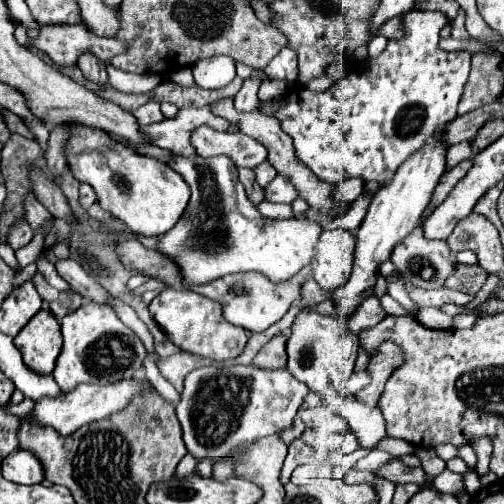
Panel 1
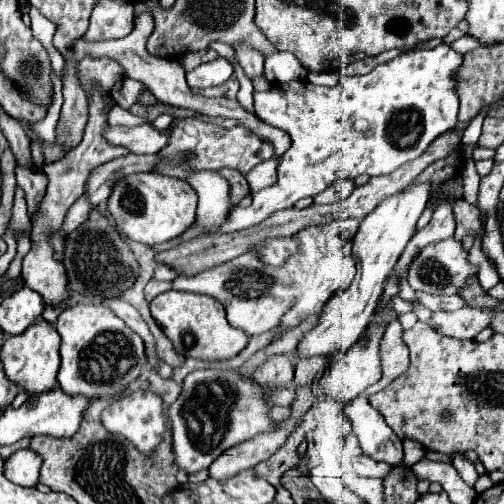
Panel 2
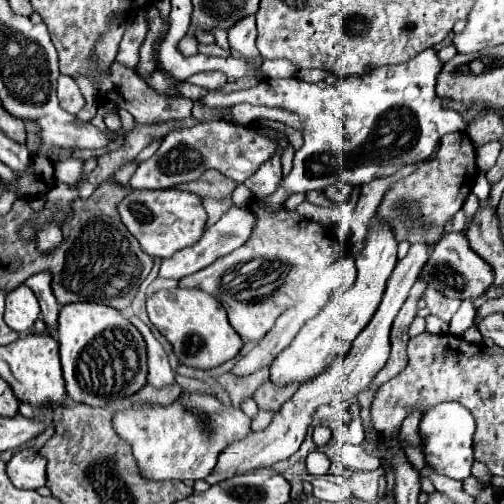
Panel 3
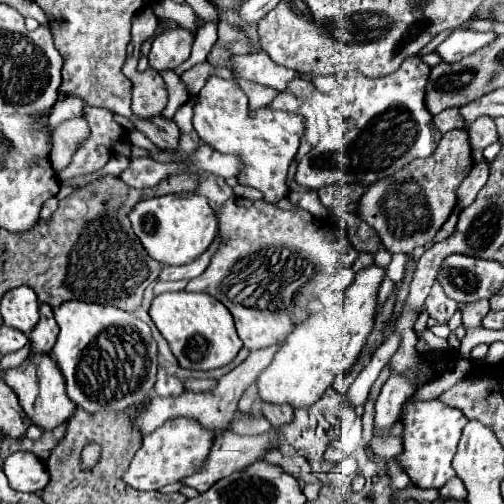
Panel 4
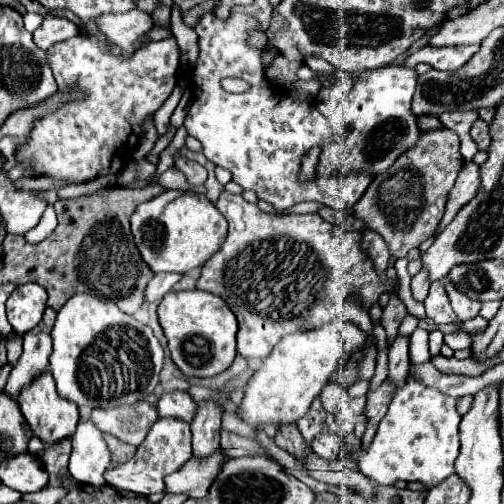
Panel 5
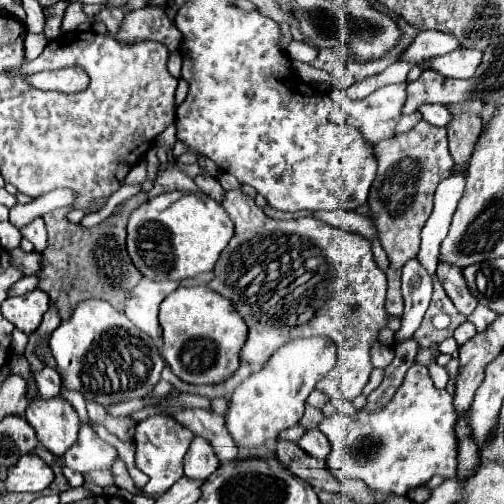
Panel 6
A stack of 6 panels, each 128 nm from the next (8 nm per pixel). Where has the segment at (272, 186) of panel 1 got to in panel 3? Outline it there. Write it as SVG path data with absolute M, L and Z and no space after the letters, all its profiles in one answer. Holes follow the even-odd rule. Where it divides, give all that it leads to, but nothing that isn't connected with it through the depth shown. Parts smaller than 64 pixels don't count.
M428 48L404 64L376 68L364 76L338 78L332 86L326 82L310 84L298 78L266 78L248 90L232 94L210 92L202 98L202 104L214 108L248 102L254 106L284 108L304 118L304 142L302 148L294 152L290 174L284 176L276 192L260 200L264 212L276 212L284 206L288 196L298 192L306 194L312 190L324 190L338 180L368 184L376 178L392 176L408 164L426 160L444 134L464 132L468 124L462 120L462 114L452 108L444 108L442 98L436 96L436 76L442 66L444 64L436 51ZM232 206L228 212L224 212L224 216L212 224L210 228L206 228L206 232L202 234L202 238L192 246L192 248L184 248L180 252L176 252L176 256L168 258L168 260L162 260L162 268L160 268L160 276L162 278L174 278L174 280L180 280L184 276L190 276L206 266L210 266L216 258L224 256L224 254L230 254L232 250L236 250L238 246L242 246L252 230L256 226L256 212L252 212L252 208L236 208Z

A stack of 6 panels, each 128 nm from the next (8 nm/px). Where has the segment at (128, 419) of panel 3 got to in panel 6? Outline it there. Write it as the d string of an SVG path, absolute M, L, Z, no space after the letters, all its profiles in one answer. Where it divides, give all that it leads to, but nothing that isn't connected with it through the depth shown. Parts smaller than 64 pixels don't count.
M152 416L136 426L136 468L150 478L144 486L144 494L164 494L184 474L182 462L192 438L194 434L172 416Z

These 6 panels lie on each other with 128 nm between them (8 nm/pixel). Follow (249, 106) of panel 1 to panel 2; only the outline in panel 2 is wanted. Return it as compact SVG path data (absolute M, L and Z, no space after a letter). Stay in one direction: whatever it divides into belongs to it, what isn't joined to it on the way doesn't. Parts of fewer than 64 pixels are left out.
M236 46L236 54L238 54L238 62L240 62L244 74L250 80L264 74L264 58L262 58L260 52L256 52L252 48L246 48L246 46Z

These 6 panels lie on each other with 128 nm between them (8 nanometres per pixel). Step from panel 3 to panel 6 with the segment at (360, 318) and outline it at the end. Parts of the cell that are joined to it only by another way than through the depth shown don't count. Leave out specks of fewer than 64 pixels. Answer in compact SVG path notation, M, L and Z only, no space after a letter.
M310 336L282 344L262 370L250 374L230 396L226 426L238 446L260 446L274 442L280 430L296 426L304 416L304 404L320 378L334 368L336 346L328 338Z

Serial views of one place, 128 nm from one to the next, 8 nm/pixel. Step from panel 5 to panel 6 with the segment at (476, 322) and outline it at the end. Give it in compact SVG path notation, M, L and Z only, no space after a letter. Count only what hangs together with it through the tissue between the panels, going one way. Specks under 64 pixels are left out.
M468 320L454 330L454 338L456 338L456 342L458 342L460 346L462 346L464 342L468 342L474 334L476 334L476 326L474 326L472 322L468 322Z

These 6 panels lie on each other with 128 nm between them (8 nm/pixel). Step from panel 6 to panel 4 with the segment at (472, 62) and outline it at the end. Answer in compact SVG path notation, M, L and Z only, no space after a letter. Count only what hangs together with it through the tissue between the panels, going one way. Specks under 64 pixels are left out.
M454 30L438 48L436 52L442 56L444 62L458 62L464 56L488 46L496 40L494 32L472 32L472 30Z

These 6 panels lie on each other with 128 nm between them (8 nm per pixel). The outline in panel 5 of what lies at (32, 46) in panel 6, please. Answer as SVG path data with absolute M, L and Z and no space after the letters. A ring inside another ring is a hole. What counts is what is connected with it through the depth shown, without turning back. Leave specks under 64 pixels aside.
M128 10L124 14L108 14L98 20L100 30L108 34L108 38L122 48L122 56L132 56L134 42L152 30L152 16L142 10ZM44 14L42 26L38 30L34 30L34 38L36 44L40 44L40 48L48 50L52 44L60 42L60 40L67 40L76 34L76 24L62 18L62 16L54 16L54 14Z

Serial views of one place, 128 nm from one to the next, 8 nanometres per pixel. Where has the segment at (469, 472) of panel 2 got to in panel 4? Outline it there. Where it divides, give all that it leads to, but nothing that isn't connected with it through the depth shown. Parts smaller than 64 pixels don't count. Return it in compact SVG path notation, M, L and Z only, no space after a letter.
M440 400L410 402L404 404L402 412L404 422L404 452L398 456L400 464L408 472L410 480L420 488L442 488L448 480L456 476L452 460L462 436L462 428L468 424L468 418L458 408L446 406Z

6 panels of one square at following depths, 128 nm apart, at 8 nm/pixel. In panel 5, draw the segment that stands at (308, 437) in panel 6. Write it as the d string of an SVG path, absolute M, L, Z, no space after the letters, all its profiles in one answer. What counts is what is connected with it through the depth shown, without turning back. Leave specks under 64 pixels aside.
M320 434L320 436L316 436L312 450L316 456L320 456L328 462L334 462L338 458L340 444L342 444L342 438L338 434Z

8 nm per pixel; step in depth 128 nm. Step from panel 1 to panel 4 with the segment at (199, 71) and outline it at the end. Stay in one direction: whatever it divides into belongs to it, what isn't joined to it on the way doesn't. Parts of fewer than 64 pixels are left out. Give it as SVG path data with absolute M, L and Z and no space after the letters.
M210 76L200 90L200 104L194 108L192 124L198 136L212 148L240 156L243 163L238 174L240 184L260 190L266 202L278 202L286 198L288 166L300 146L300 136L304 134L304 120L300 116L290 112L274 112L268 108L250 112L246 94L234 82Z

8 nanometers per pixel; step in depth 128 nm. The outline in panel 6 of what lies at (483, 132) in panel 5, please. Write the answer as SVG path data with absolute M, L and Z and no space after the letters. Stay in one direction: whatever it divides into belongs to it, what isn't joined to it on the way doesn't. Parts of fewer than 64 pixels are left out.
M458 114L454 116L454 122L448 126L448 142L450 142L450 154L456 164L466 166L474 144L480 140L482 134L482 120L472 114Z

